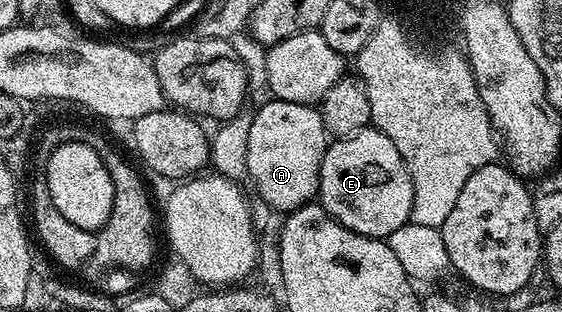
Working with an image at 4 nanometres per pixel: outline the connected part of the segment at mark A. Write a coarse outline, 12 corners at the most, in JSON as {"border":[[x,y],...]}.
{"border":[[304,104],[253,111],[247,172],[271,211],[318,198],[328,145]]}

